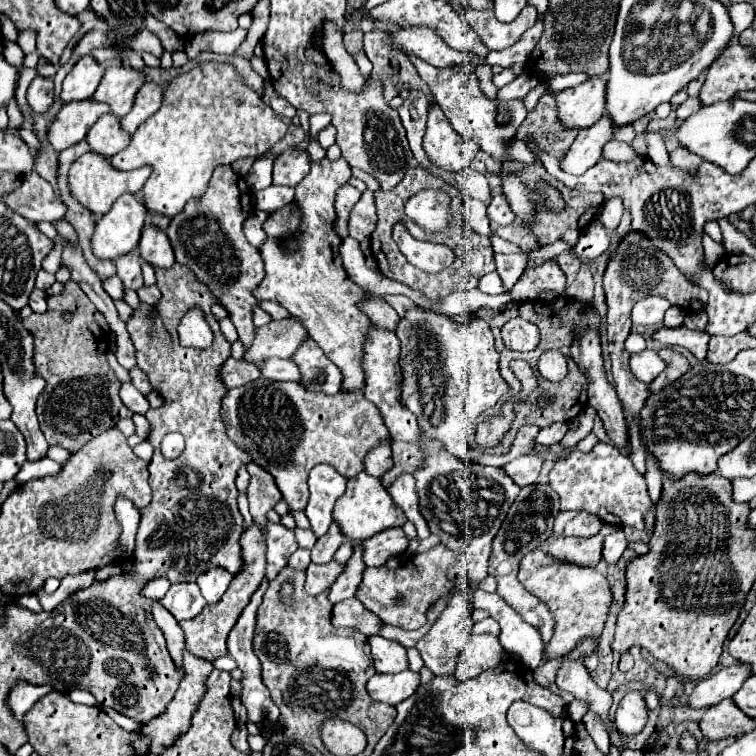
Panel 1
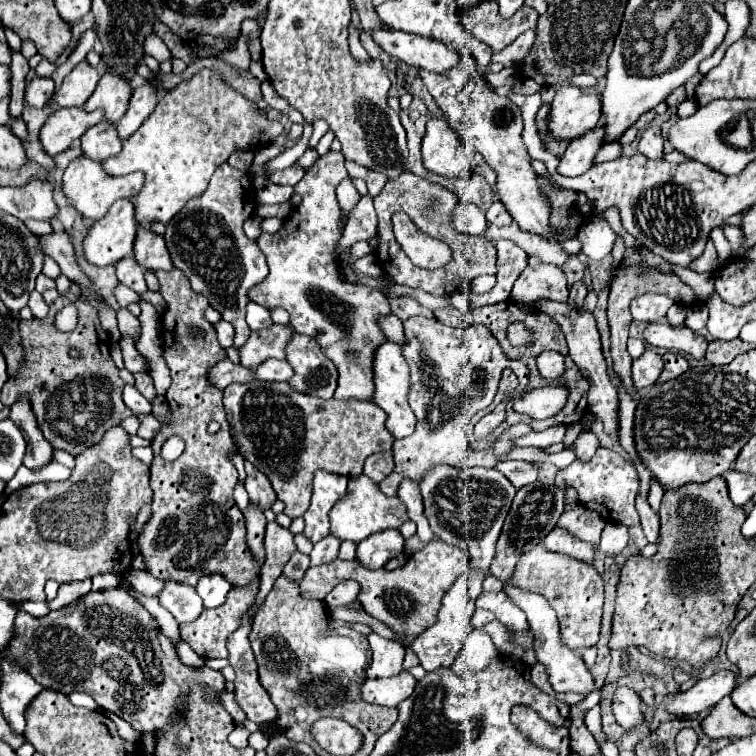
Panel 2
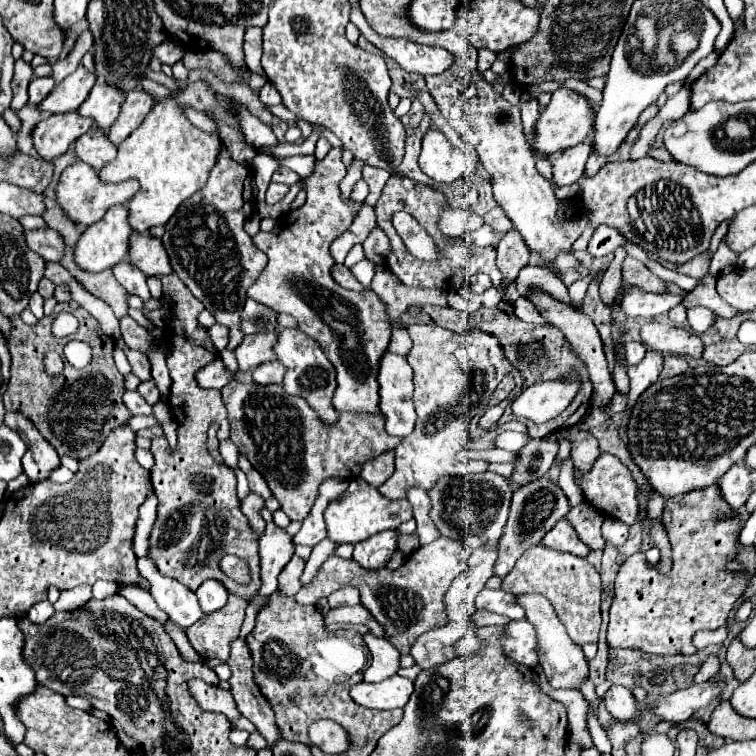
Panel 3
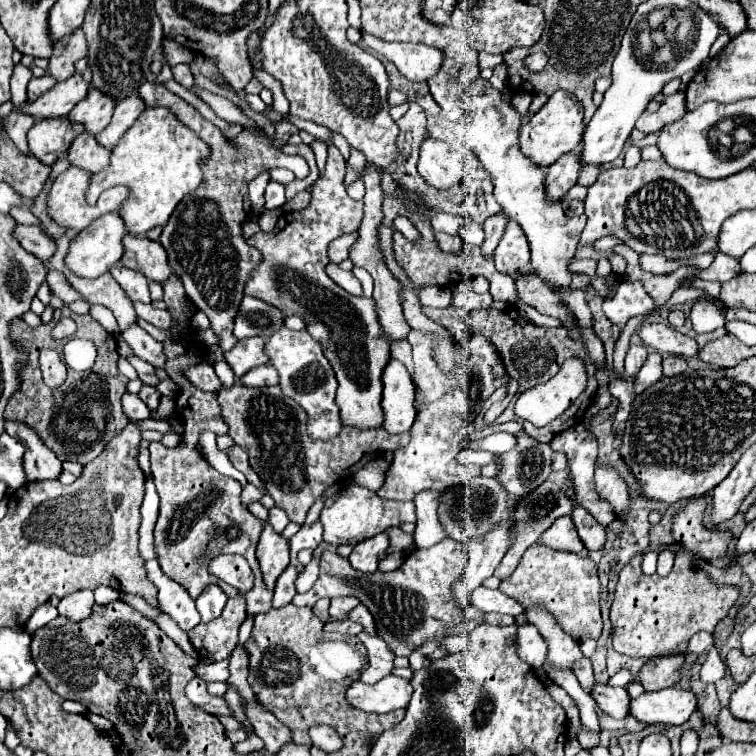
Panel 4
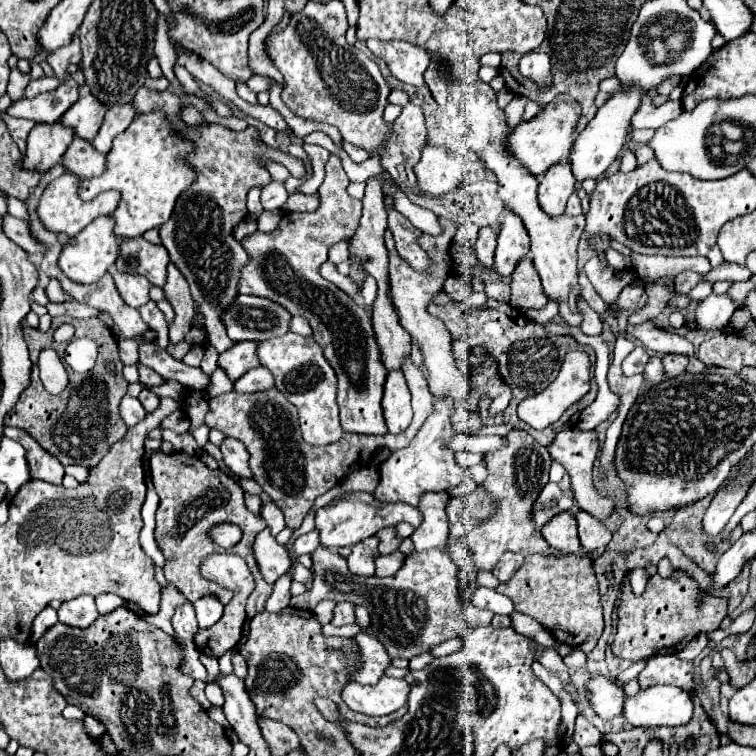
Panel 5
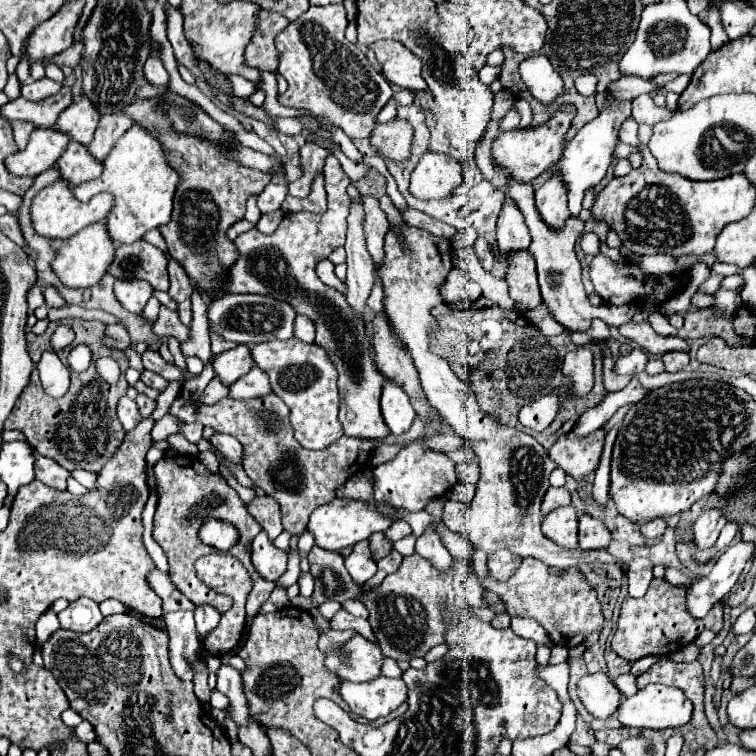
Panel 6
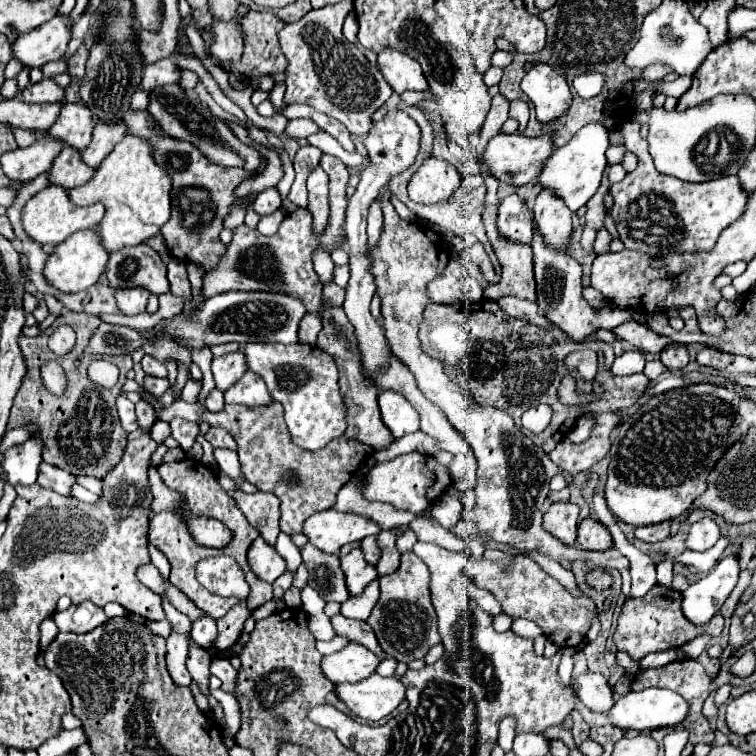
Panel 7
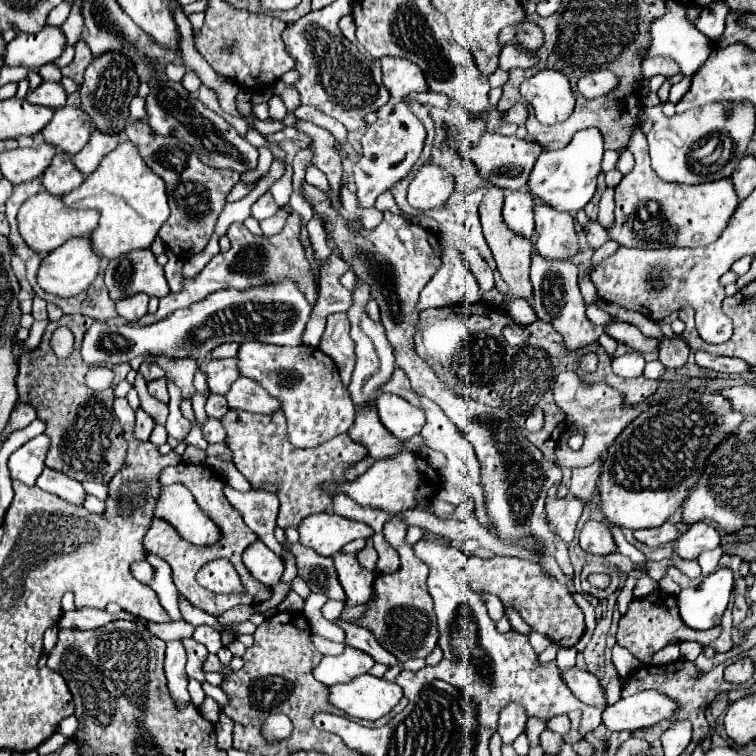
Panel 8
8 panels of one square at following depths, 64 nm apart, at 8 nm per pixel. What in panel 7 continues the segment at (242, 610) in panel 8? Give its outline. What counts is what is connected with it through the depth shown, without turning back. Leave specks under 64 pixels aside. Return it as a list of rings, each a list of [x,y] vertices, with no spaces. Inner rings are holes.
[[[246,600],[238,602],[226,616],[218,618],[218,638],[216,638],[216,648],[220,652],[232,648],[238,642],[238,636],[242,632],[242,626],[246,622],[246,618],[250,616],[250,610],[246,606]]]

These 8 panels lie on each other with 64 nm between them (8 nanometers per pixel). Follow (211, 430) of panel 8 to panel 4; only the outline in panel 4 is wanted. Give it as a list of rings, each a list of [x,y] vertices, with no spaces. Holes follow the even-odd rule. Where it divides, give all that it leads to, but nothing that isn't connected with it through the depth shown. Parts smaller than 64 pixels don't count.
[[[232,446],[232,448],[228,450],[228,460],[232,462],[232,466],[234,466],[236,470],[240,470],[240,472],[246,476],[246,480],[248,480],[250,484],[254,484],[254,486],[258,486],[258,488],[264,488],[264,486],[262,486],[262,480],[258,478],[258,474],[250,468],[250,464],[248,464],[248,454],[246,454],[244,448]]]

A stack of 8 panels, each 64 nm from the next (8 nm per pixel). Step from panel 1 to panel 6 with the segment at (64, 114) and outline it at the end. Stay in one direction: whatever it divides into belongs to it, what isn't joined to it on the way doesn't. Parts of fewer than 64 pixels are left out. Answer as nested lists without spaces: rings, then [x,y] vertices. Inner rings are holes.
[[[36,128],[28,146],[12,156],[6,156],[4,164],[14,176],[34,178],[56,164],[68,142],[68,136],[62,136],[62,132],[56,132],[54,128]]]

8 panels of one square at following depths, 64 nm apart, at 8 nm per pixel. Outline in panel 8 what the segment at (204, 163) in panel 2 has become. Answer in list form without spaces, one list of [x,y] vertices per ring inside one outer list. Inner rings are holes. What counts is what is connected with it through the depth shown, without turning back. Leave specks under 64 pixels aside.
[[[132,142],[120,144],[112,154],[104,156],[94,174],[84,184],[62,198],[68,208],[84,210],[94,208],[100,212],[96,230],[90,234],[90,244],[96,256],[114,260],[130,250],[150,248],[160,226],[166,222],[170,210],[166,210],[166,188],[164,180],[150,172],[144,160],[138,156],[138,148]]]

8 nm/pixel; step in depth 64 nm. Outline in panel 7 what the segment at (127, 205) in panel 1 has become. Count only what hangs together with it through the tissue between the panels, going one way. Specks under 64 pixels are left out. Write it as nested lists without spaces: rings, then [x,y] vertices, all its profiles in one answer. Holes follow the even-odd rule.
[[[96,230],[76,232],[74,236],[70,236],[60,246],[54,248],[54,252],[50,254],[50,258],[46,260],[44,278],[46,278],[46,282],[50,282],[54,288],[58,288],[64,294],[74,294],[74,292],[86,290],[92,284],[96,284],[96,280],[104,272],[106,262],[108,262],[108,256],[110,254],[100,244],[100,238],[98,238]]]

